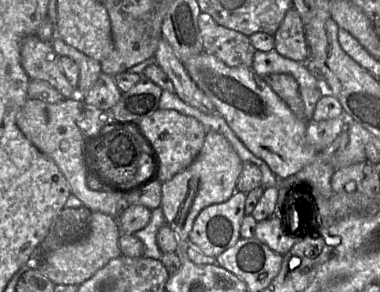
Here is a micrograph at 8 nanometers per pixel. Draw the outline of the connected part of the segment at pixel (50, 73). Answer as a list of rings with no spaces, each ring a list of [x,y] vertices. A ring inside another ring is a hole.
[[[36,34],[26,36],[21,43],[21,64],[30,80],[48,82],[65,98],[74,96],[74,88],[65,77],[59,63],[60,55],[52,43],[44,43]]]

